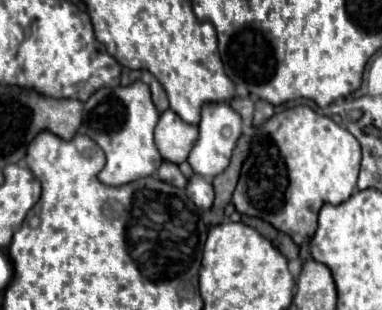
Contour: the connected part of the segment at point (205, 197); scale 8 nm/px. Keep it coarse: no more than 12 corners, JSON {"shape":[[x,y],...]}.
{"shape":[[188,177],[186,193],[200,209],[212,207],[206,177]]}

